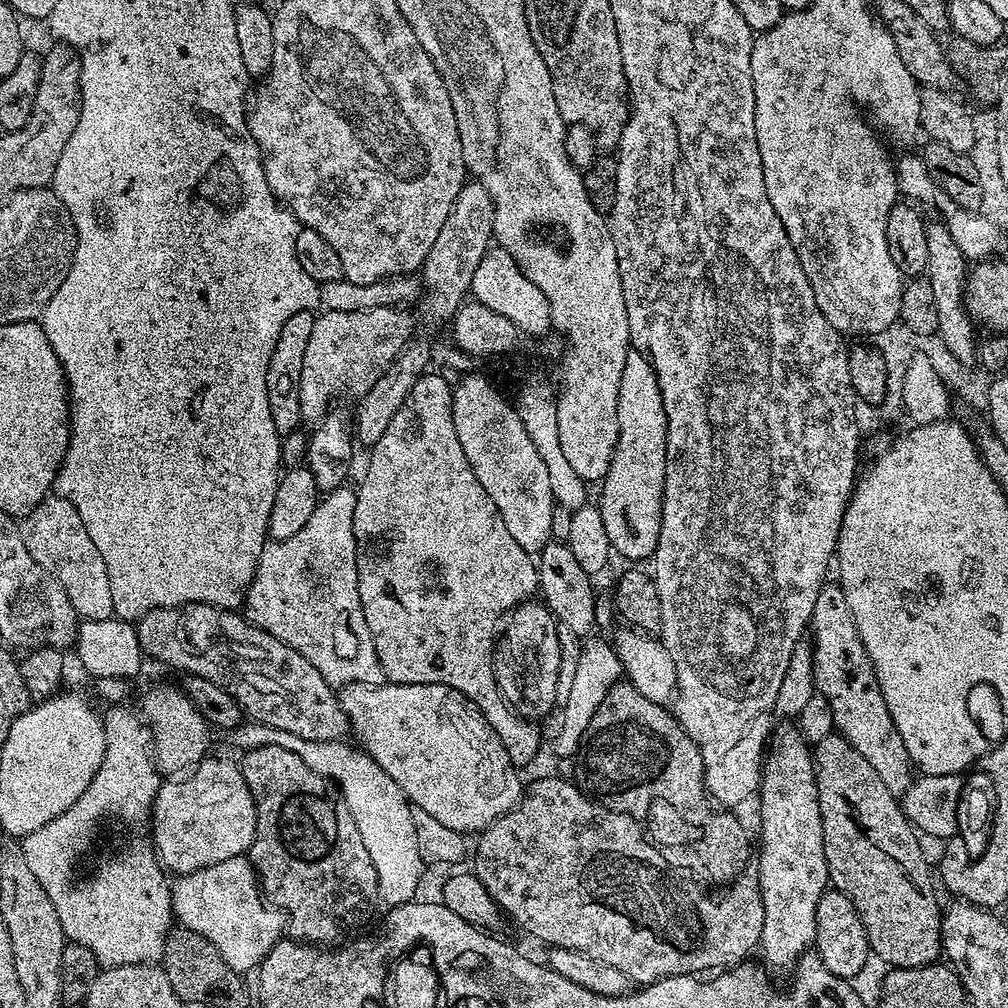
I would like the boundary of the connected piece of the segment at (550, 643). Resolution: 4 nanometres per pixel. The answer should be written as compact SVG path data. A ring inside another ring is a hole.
M539 599L530 600L512 609L507 621L508 629L507 624L503 629L498 644L496 681L504 699L521 716L536 722L539 716L557 707L556 696L560 693L560 628L547 604Z

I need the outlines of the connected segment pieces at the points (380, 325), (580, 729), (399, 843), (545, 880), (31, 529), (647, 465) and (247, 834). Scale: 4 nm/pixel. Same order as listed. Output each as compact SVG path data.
M384 307L378 309L368 309L368 310L355 310L355 311L341 311L334 310L333 312L324 310L316 316L316 321L314 322L314 331L310 334L310 342L306 342L306 354L302 361L302 378L300 379L300 401L302 402L302 421L304 422L319 422L323 419L325 415L333 407L332 399L335 396L340 396L343 392L349 392L354 398L361 398L366 395L366 393L371 390L374 386L374 382L378 382L378 378L382 378L382 374L386 369L398 358L398 354L408 345L408 341L413 339L414 332L412 332L412 320L414 324L414 316L412 316L403 307Z
M585 639L580 645L580 657L574 673L574 682L570 682L570 702L562 706L564 721L561 722L560 733L556 736L556 752L560 756L572 754L574 756L579 753L585 730L592 725L592 719L607 698L608 692L622 680L619 654L616 653L613 645L608 640L592 639Z
M255 722L241 724L231 736L240 750L282 746L282 750L298 754L298 758L302 758L310 770L333 781L344 796L350 818L354 818L354 826L358 826L358 834L362 834L362 843L370 854L370 862L374 862L374 870L378 870L379 899L383 903L385 900L388 906L410 904L417 899L416 891L420 888L426 865L418 850L414 820L411 817L412 805L408 803L398 782L394 782L394 778L390 778L390 774L386 774L386 770L382 770L382 766L378 766L378 762L374 762L367 752L356 746L351 748L344 740L318 742L302 738L302 734L290 734L290 730L278 730Z
M544 776L536 780L532 785L527 785L522 799L515 808L512 808L502 818L495 820L490 827L479 833L476 844L476 867L474 873L485 886L486 891L495 900L501 913L508 915L522 928L525 928L532 936L537 936L544 946L554 948L569 948L590 954L590 958L598 958L610 966L618 966L622 974L628 976L629 981L637 985L647 986L665 980L671 976L695 976L708 974L713 970L727 970L741 962L747 961L753 951L757 951L762 934L762 922L764 921L764 907L762 906L762 894L760 893L760 878L755 871L746 870L741 876L720 892L717 896L708 897L703 892L695 879L685 878L675 868L671 868L662 858L662 854L655 844L648 839L645 829L639 820L630 818L621 812L615 812L602 807L593 797L587 795L583 787L571 784L560 776Z
M49 494L35 510L19 521L20 537L30 550L30 558L49 572L66 590L77 617L87 620L110 619L114 616L114 598L110 598L110 578L98 546L90 539L82 514L66 498Z
M629 351L626 358L626 370L622 370L622 386L618 392L618 446L614 450L614 458L610 462L610 470L604 476L600 488L600 501L598 507L601 512L602 521L606 526L606 533L612 543L612 551L617 557L625 556L626 559L632 560L628 562L644 562L647 558L655 557L656 547L658 546L657 531L662 526L662 498L664 497L664 457L666 456L666 446L664 445L664 429L666 427L666 410L662 404L662 390L658 388L658 378L654 374L652 364L648 361L648 357L641 356L639 352Z
M212 754L201 760L195 768L180 779L172 778L169 779L172 780L169 784L168 781L161 783L160 789L156 791L156 800L152 804L150 813L153 844L151 847L161 865L169 873L185 876L191 872L197 872L199 868L214 866L235 856L245 855L248 847L254 842L256 807L239 763L235 759L219 760L215 754Z

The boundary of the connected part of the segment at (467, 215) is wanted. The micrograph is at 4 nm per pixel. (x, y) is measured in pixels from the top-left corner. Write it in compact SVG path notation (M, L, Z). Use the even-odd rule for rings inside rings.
M478 182L464 183L454 202L450 218L446 218L446 226L442 226L434 246L430 246L430 254L426 254L422 269L422 291L418 297L419 323L421 320L432 328L438 327L439 324L447 325L456 311L466 303L472 291L474 270L478 270L478 262L482 262L493 243L493 226L494 202L490 202L486 186Z

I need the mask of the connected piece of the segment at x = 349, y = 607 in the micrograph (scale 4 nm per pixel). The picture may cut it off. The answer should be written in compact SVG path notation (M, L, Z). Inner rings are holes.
M333 488L319 501L306 526L285 540L269 539L262 550L258 570L248 588L246 597L247 619L258 625L266 634L274 634L286 646L298 650L322 678L333 686L345 684L383 684L384 671L374 650L374 638L370 626L366 626L366 614L362 614L362 602L358 598L358 562L354 538L354 506L356 488Z

